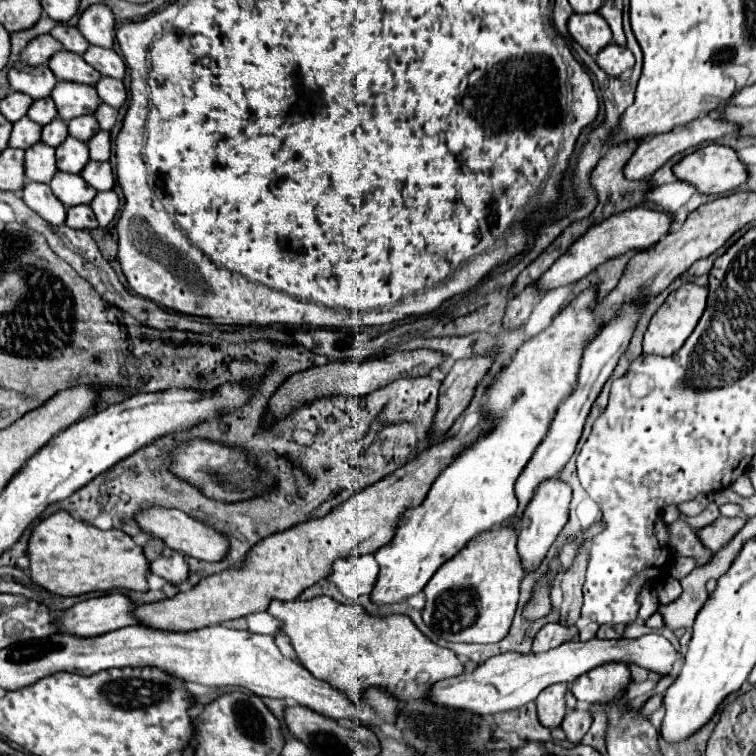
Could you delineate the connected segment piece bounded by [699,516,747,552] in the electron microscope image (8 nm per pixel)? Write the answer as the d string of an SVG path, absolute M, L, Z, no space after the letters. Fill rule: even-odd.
M719 516L713 524L709 524L707 528L699 530L701 542L709 550L717 552L717 550L721 550L745 526L745 522L747 522L747 518L743 518L743 516L733 516L733 518Z

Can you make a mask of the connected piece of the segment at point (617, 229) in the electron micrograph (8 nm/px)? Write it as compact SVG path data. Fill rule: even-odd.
M633 208L627 212L621 212L617 216L611 216L609 220L603 220L601 224L595 224L585 236L581 236L581 240L577 244L573 244L573 248L569 248L569 252L565 252L565 256L561 256L539 280L537 280L537 288L541 290L555 290L559 286L571 284L581 280L583 276L591 274L593 270L597 270L603 262L623 256L627 252L641 252L647 248L653 248L669 230L673 224L673 214L671 212L661 212L661 210L649 210L649 208Z

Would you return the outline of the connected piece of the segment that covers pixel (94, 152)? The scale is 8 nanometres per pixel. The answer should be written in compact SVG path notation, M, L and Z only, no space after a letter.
M97 132L97 136L93 136L93 140L89 140L87 146L91 152L91 160L109 162L109 158L111 158L111 136L109 136L109 132Z

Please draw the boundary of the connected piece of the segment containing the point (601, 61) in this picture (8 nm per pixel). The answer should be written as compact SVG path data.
M609 44L609 48L603 48L597 56L597 64L613 78L619 78L623 72L631 70L635 64L635 56L629 52L629 48L621 48L617 44Z

